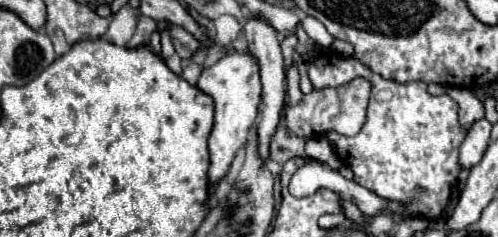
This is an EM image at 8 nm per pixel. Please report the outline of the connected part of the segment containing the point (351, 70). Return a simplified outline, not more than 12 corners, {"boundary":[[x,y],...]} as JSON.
{"boundary":[[322,52],[314,88],[370,76],[362,130],[328,132],[354,182],[440,218],[468,128],[450,96]]}

